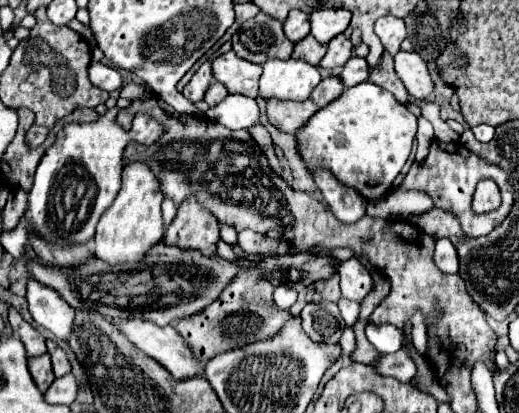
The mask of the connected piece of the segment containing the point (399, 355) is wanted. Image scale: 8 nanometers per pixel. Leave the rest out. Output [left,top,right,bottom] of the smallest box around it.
[373,350,417,382]

